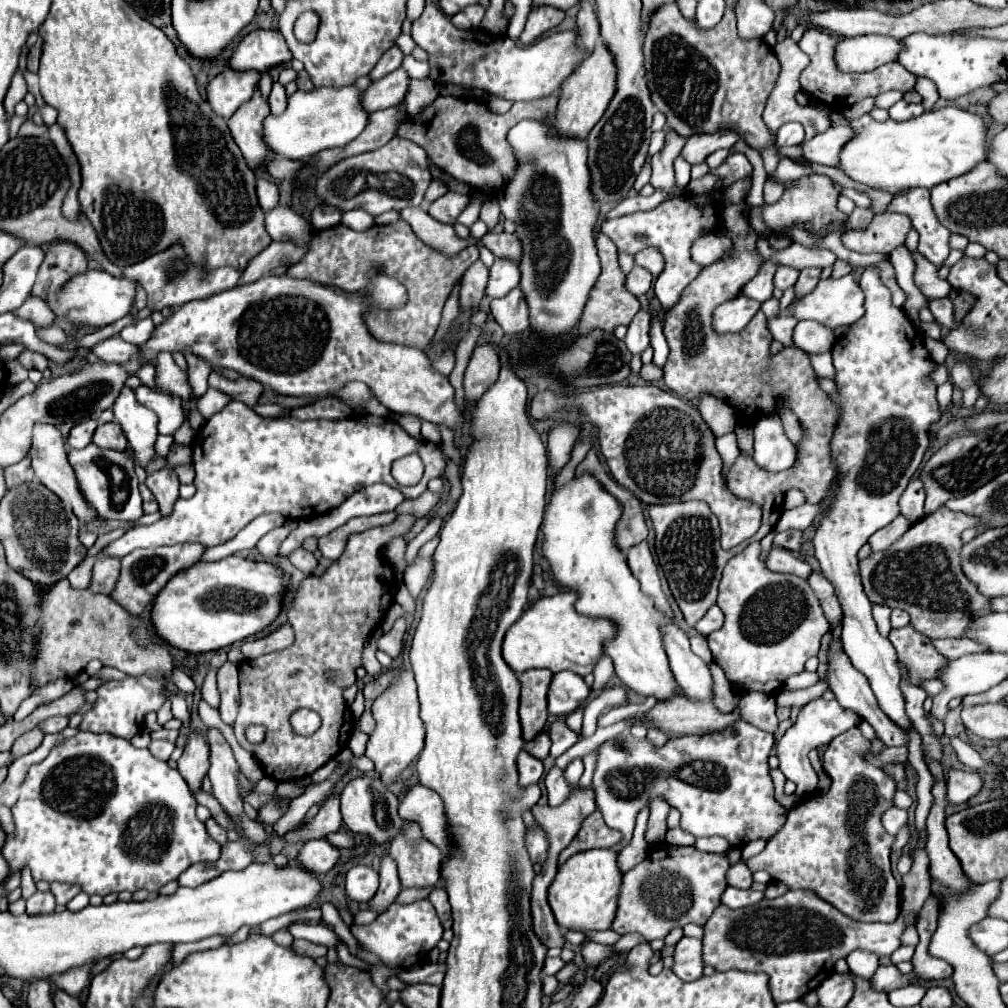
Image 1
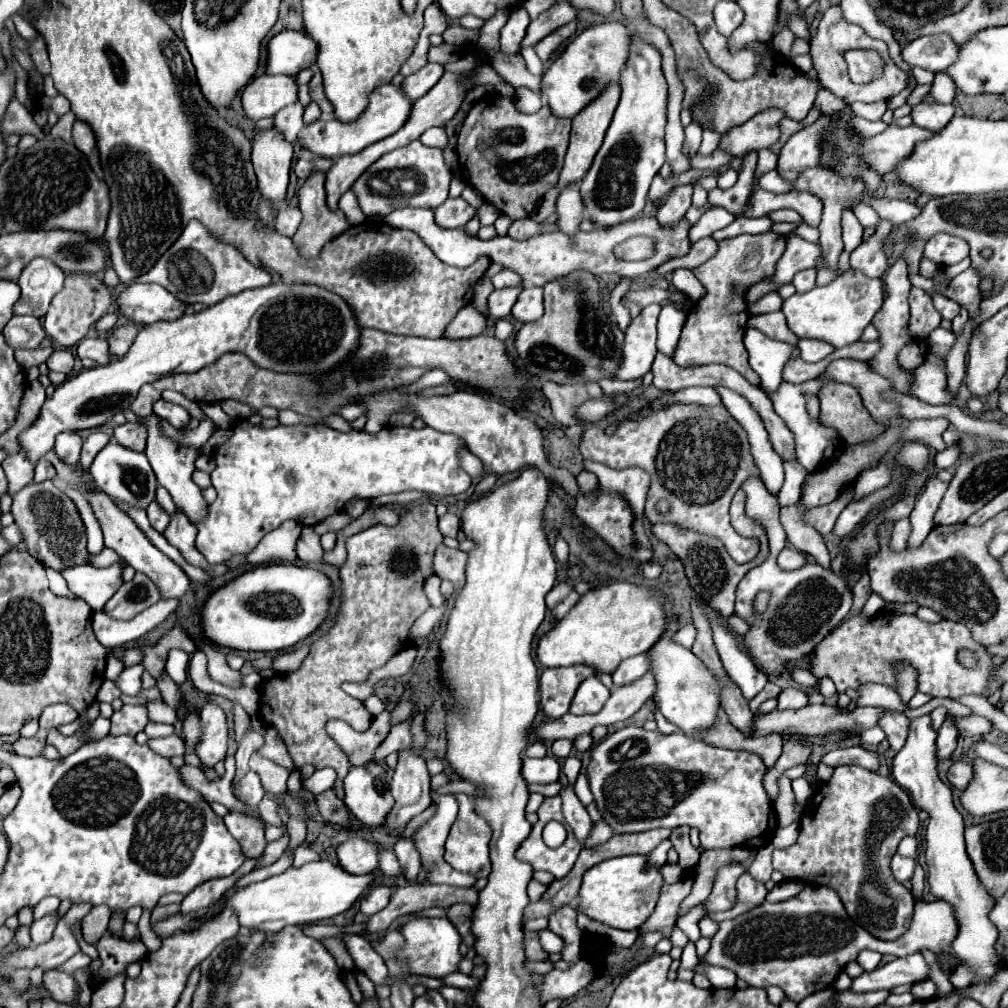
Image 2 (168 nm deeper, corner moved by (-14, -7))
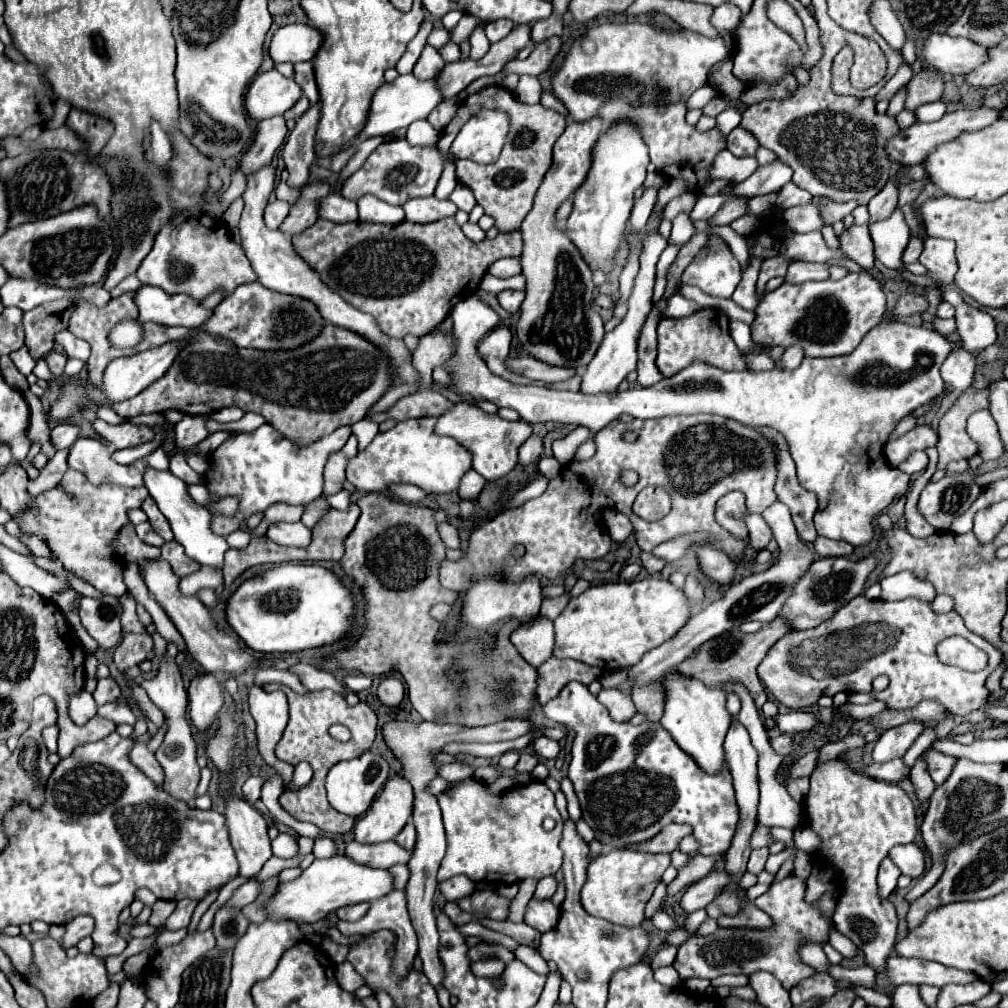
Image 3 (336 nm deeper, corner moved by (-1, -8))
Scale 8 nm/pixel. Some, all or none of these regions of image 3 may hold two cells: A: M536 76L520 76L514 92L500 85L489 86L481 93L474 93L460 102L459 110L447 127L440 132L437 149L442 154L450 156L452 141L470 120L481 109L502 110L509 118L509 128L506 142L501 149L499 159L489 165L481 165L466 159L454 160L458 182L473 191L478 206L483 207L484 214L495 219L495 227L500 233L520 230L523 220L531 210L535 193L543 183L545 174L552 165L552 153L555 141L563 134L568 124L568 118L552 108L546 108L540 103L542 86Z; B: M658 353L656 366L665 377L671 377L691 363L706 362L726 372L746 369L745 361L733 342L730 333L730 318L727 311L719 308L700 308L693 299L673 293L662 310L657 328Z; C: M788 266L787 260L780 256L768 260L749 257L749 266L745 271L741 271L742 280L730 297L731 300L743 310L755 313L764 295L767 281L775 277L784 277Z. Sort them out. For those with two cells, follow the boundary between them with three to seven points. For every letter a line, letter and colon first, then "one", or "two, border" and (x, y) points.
A: two, border (513, 92), (523, 102), (529, 104), (539, 103)
B: two, border (700, 308), (679, 317), (662, 316)
C: two, border (762, 260), (756, 284), (756, 290), (761, 295)

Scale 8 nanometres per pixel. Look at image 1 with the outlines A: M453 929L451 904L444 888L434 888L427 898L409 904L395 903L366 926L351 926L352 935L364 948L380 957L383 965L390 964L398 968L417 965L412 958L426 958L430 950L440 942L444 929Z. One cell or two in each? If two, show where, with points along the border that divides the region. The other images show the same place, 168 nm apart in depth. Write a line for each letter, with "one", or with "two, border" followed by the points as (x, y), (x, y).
A: two, border (427, 897), (437, 913), (444, 928)

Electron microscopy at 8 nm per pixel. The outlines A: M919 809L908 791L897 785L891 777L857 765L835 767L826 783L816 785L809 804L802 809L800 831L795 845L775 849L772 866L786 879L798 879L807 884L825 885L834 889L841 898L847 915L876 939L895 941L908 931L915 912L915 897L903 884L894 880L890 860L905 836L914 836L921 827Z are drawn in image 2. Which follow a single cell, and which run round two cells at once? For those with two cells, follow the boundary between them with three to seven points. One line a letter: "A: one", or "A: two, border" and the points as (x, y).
A: one

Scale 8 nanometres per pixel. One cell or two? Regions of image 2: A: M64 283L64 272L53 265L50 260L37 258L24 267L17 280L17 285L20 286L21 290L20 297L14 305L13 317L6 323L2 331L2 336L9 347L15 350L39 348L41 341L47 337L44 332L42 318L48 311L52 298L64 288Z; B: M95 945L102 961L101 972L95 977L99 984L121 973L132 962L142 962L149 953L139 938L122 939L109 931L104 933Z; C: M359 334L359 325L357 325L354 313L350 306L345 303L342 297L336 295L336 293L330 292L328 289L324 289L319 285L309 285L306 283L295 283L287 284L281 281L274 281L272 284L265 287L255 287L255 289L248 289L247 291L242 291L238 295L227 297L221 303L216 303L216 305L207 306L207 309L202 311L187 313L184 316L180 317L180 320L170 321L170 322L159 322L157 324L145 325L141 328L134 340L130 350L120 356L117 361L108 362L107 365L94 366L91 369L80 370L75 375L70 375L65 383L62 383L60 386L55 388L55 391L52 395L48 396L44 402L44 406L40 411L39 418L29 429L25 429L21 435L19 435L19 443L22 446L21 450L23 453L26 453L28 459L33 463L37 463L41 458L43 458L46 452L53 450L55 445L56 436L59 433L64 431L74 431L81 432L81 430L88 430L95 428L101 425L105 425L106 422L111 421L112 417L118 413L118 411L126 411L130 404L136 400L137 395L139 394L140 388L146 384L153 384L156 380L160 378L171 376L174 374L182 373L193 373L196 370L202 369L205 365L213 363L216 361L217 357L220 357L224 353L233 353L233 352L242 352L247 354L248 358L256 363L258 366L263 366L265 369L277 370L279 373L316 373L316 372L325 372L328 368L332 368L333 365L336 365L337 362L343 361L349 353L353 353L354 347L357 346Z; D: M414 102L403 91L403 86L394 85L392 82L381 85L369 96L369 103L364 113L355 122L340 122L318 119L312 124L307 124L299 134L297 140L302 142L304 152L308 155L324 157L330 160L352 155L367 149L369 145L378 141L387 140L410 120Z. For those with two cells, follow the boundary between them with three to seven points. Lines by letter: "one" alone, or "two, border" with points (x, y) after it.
A: two, border (13, 315), (31, 314), (41, 319)
B: one
C: one
D: one

